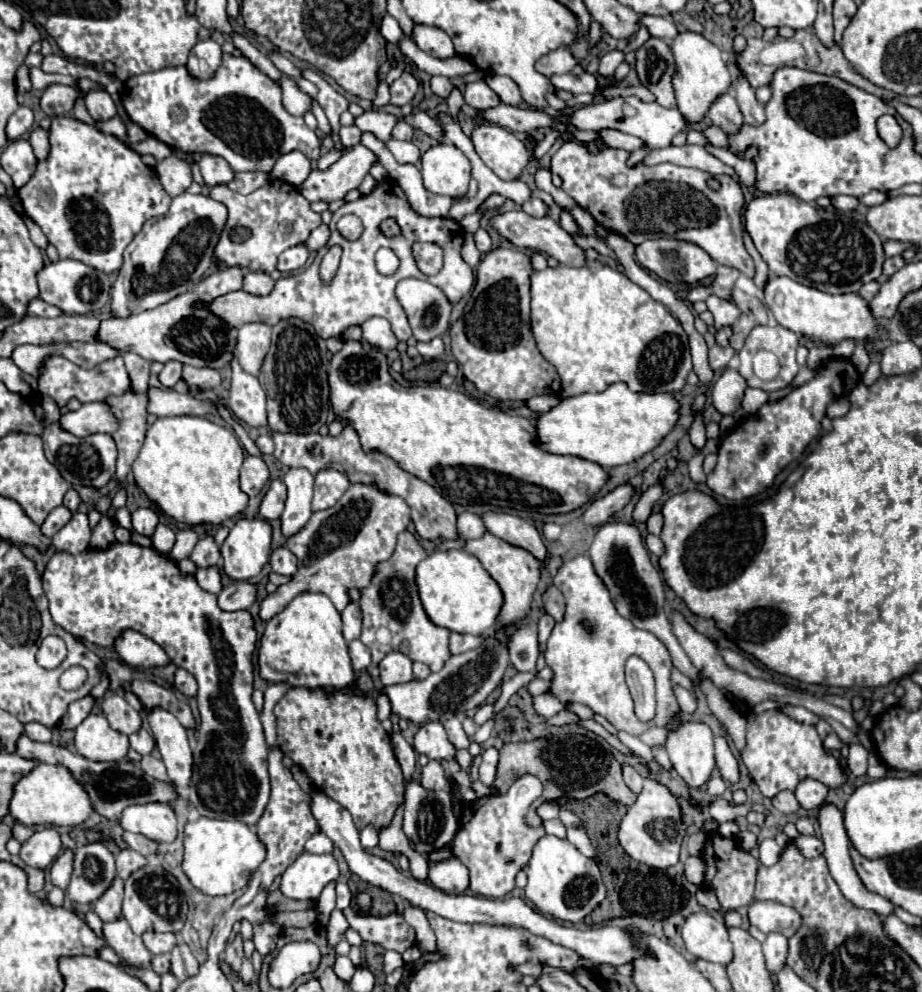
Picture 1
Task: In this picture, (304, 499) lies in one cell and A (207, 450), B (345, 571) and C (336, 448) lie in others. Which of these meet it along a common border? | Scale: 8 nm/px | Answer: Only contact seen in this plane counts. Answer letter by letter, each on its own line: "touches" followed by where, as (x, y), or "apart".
A: apart
B: touches (302, 527)
C: touches (304, 468)

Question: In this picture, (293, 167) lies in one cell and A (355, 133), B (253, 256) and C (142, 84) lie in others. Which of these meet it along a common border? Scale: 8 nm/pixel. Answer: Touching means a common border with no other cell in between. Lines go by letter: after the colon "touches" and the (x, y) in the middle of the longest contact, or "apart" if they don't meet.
A: apart
B: touches (286, 182)
C: touches (289, 152)

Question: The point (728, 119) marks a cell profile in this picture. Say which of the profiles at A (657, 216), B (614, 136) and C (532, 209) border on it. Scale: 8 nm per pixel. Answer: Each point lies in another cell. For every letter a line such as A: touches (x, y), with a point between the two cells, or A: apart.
A: apart
B: apart
C: apart

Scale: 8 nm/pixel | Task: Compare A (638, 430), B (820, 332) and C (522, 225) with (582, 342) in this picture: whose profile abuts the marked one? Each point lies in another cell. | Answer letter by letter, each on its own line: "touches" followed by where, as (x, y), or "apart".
A: touches (626, 386)
B: apart
C: touches (572, 266)

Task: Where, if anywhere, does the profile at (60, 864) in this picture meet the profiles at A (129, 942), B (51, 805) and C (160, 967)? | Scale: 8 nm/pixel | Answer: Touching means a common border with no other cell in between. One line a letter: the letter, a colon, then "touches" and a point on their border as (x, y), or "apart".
A: apart
B: apart
C: apart

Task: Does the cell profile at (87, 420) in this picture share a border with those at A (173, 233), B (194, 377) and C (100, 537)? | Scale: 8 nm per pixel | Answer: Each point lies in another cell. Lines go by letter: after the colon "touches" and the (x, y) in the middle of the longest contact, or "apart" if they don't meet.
A: apart
B: apart
C: apart

